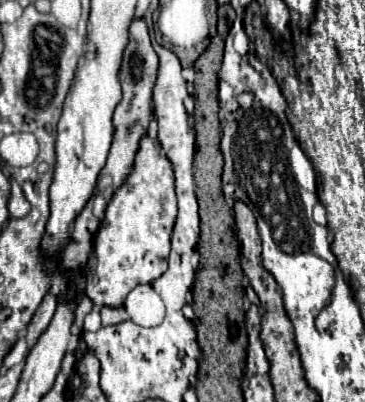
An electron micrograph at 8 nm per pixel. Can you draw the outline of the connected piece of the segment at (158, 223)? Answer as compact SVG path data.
M145 134L143 142L139 144L139 154L135 154L135 166L131 166L131 178L127 178L127 182L123 182L123 186L115 190L105 210L105 218L101 220L99 230L93 236L93 252L85 266L85 278L87 278L85 296L89 296L93 304L99 306L123 306L127 294L137 284L151 284L155 278L159 278L167 270L175 218L177 218L177 196L175 196L175 172L171 160L163 154L163 148L159 146L159 138Z

